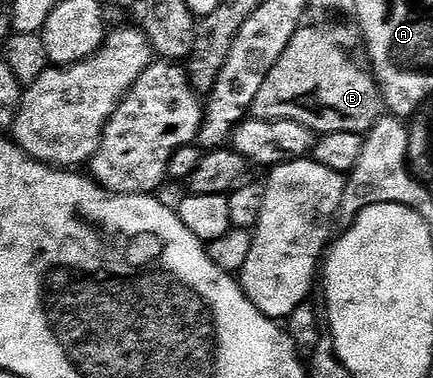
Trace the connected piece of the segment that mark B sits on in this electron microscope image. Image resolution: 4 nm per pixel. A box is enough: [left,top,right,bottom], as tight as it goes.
[250,25,380,135]

